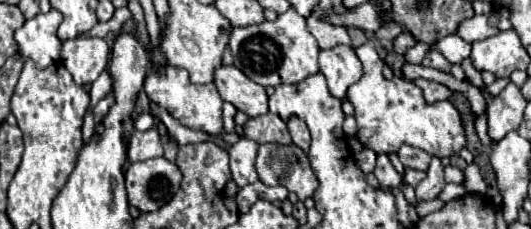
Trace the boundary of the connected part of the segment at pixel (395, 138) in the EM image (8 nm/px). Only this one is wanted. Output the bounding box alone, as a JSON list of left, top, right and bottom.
[347,43,467,157]

